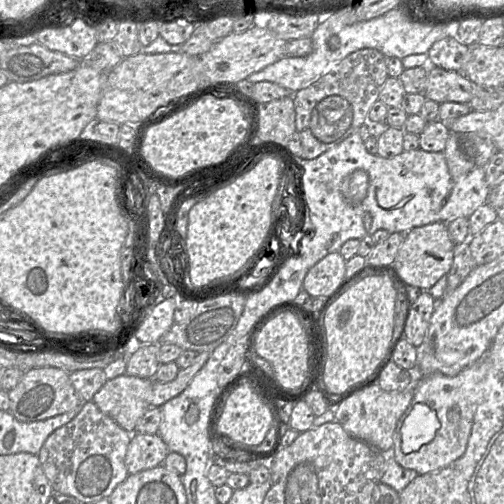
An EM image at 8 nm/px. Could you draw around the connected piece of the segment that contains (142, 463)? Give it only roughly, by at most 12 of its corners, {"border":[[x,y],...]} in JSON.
{"border":[[132,433],[129,474],[162,465],[169,449],[158,434]]}

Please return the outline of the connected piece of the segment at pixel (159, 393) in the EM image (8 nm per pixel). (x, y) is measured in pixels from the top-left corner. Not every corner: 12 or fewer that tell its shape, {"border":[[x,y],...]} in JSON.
{"border":[[212,352],[197,353],[168,383],[153,380],[150,407],[176,397],[202,369]]}

